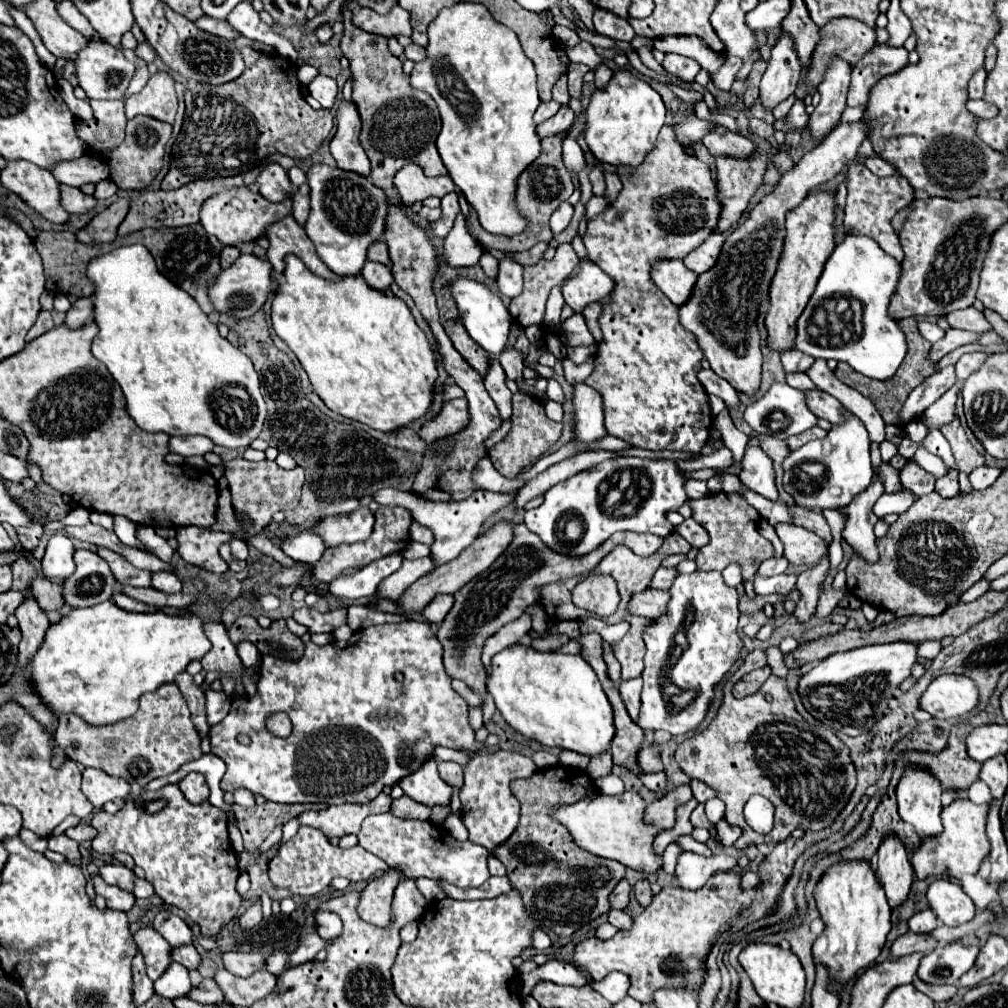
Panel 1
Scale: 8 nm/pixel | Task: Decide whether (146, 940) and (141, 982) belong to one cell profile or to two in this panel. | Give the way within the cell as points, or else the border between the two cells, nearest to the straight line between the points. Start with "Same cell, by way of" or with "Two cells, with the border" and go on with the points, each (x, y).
Two cells, with the border (137, 951), (142, 953), (146, 965), (147, 975), (154, 982)

